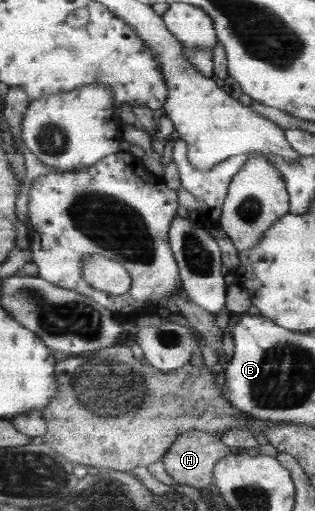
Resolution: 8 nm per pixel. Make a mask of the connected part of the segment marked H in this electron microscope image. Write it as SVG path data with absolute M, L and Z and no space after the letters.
M189 431L179 435L173 446L166 452L162 459L164 468L180 485L193 486L193 488L206 488L214 481L214 466L218 460L231 453L230 447L223 444L219 435L209 432Z

